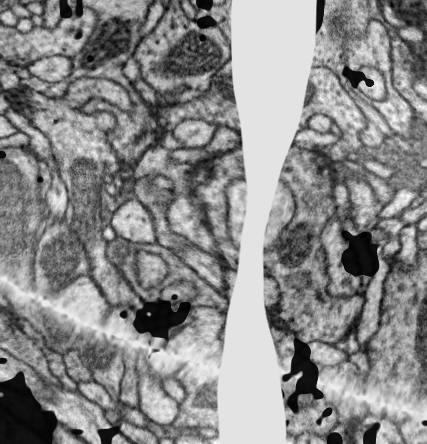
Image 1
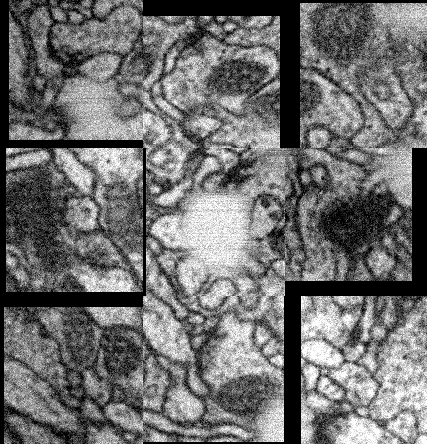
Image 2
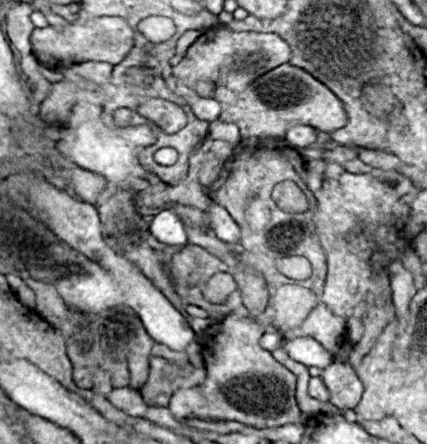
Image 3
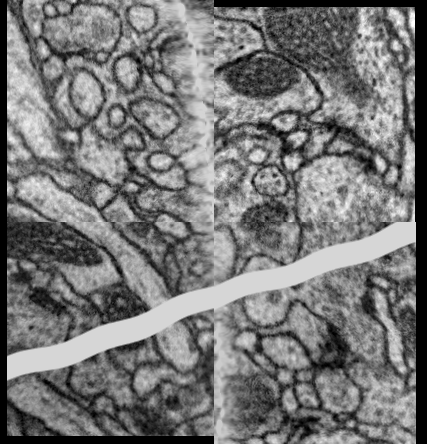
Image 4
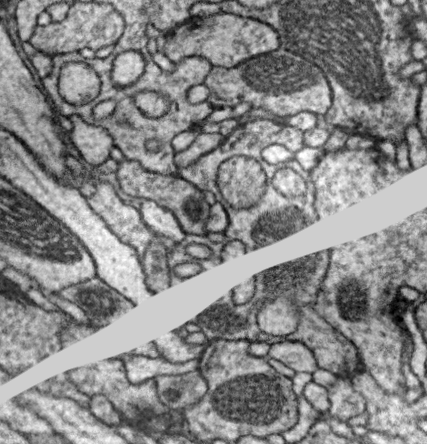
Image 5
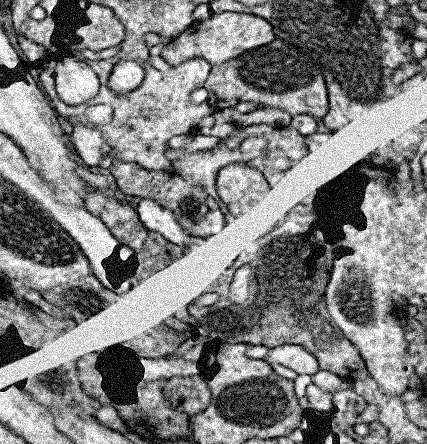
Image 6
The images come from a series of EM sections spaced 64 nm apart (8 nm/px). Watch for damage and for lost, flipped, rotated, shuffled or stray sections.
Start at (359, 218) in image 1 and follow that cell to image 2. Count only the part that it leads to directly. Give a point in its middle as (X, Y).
(320, 177)

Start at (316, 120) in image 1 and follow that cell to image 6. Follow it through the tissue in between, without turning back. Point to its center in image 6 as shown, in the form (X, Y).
(305, 124)

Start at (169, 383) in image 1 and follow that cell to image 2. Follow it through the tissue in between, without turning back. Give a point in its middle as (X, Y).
(193, 380)

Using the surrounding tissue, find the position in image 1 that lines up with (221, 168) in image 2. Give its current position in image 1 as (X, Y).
(180, 160)

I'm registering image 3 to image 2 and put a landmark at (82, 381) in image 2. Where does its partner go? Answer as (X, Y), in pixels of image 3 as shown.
(86, 372)

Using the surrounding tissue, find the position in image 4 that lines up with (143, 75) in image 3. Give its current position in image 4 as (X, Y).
(130, 67)

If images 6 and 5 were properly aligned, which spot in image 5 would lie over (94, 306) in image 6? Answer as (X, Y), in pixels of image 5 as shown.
(95, 304)

